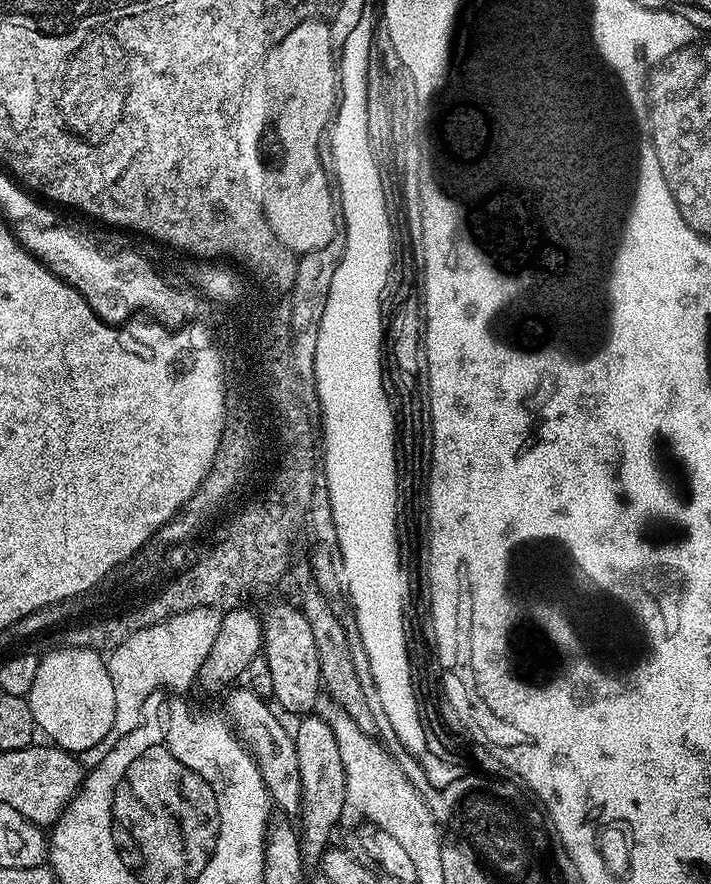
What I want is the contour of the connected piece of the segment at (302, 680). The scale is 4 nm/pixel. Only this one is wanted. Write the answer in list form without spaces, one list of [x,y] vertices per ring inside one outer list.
[[[269,611],[263,629],[262,652],[270,652],[270,656],[264,657],[270,666],[274,700],[288,712],[311,713],[315,709],[312,707],[315,706],[316,699],[322,696],[322,679],[318,646],[314,644],[310,622],[306,622],[303,612],[298,614],[298,618],[278,618]]]

